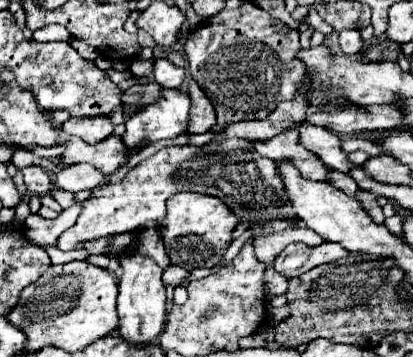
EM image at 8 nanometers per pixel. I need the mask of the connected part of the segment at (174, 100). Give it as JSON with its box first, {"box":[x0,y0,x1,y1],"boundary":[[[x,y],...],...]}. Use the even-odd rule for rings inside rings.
{"box":[123,89,191,149],"boundary":[[[161,89],[161,95],[155,103],[145,105],[127,119],[123,141],[127,147],[135,149],[143,143],[177,137],[187,129],[189,105],[191,99],[187,93],[179,89]]]}

